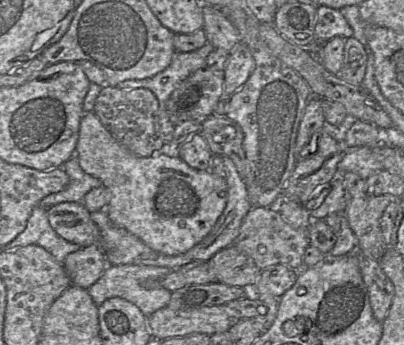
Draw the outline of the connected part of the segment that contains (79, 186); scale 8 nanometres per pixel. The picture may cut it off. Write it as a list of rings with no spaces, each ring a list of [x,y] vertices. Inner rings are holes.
[[[72,156],[64,165],[63,169],[69,176],[69,185],[66,189],[49,194],[39,202],[39,207],[47,210],[54,204],[64,202],[82,202],[84,196],[94,188],[102,185],[102,182],[87,174],[79,165],[76,156]]]

